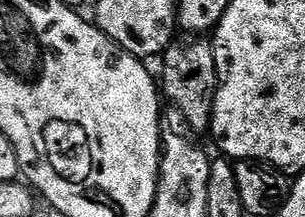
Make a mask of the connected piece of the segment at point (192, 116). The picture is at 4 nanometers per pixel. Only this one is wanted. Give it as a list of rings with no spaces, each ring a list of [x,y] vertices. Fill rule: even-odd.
[[[193,37],[188,41],[190,43],[174,41],[165,50],[165,54],[160,60],[162,63],[161,75],[159,71],[159,91],[164,102],[168,106],[170,103],[185,118],[190,132],[208,132],[213,121],[213,92],[217,89],[213,44],[205,37]]]

